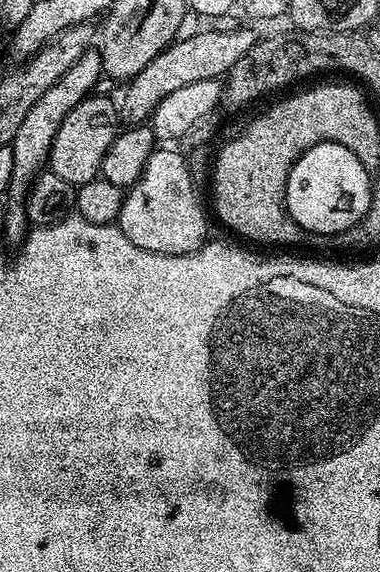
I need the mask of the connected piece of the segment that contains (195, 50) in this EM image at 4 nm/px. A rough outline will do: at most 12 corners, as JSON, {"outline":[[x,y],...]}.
{"outline":[[199,29],[125,83],[121,121],[145,123],[184,84],[221,79],[259,40]]}

